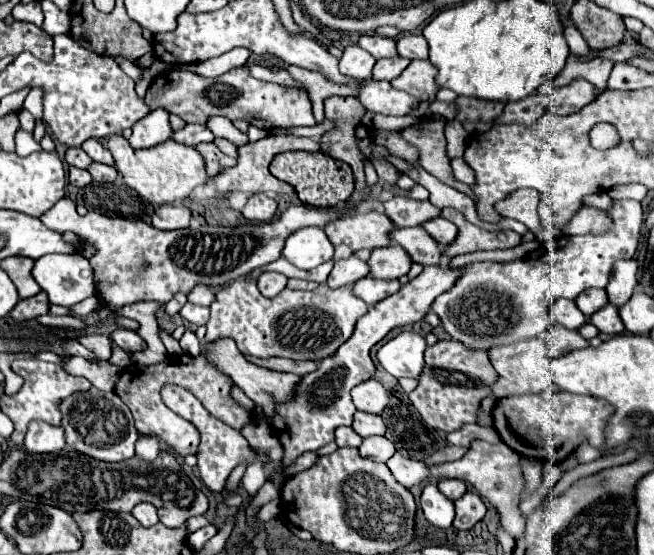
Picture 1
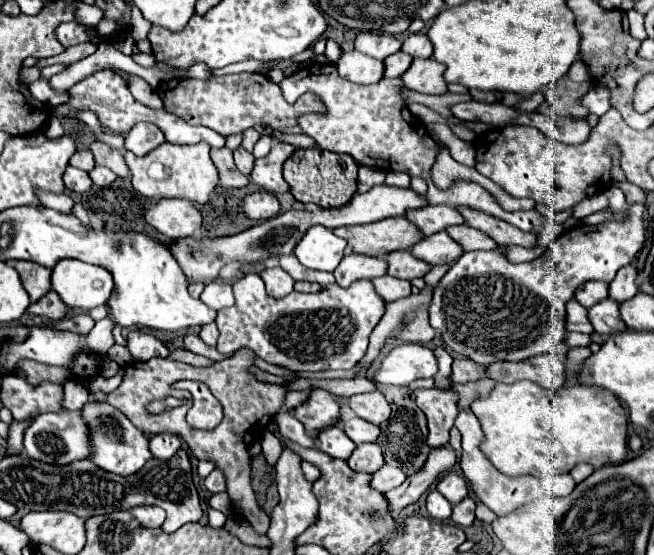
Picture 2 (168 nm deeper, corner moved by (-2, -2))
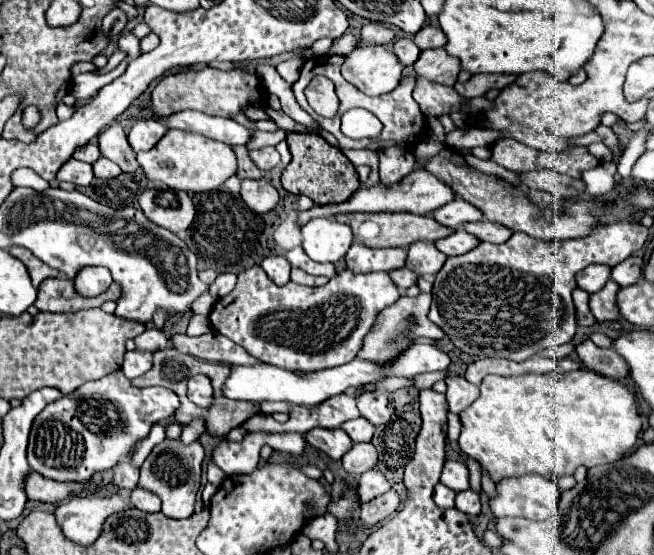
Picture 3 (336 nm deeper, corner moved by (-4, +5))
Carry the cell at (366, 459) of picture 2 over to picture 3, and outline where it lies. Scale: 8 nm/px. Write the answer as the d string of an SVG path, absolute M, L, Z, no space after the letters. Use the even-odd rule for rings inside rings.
M353 443L353 447L343 455L343 467L347 473L359 477L377 465L377 449L373 443Z

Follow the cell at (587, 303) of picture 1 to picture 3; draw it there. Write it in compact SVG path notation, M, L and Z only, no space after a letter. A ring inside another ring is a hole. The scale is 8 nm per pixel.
M589 265L587 269L577 273L577 287L587 291L589 295L593 295L605 287L605 283L609 281L609 275L611 275L611 267Z

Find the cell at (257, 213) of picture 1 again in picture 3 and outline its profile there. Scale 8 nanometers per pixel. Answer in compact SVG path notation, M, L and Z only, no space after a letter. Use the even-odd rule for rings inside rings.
M245 179L241 183L241 197L249 209L255 213L269 213L279 203L279 193L271 183Z

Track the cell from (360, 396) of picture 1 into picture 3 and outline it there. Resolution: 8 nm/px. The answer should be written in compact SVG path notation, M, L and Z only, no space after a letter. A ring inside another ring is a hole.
M365 391L365 393L361 393L357 397L357 409L373 425L385 425L391 419L389 399L381 391Z

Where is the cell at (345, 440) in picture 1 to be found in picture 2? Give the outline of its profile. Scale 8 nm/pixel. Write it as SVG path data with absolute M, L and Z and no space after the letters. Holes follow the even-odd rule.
M339 426L321 430L317 436L317 446L321 452L339 460L347 460L355 450L355 444L347 438L347 434Z

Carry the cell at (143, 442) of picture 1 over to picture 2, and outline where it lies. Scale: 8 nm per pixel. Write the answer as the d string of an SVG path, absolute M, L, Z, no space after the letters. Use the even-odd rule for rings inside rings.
M157 434L151 438L151 452L155 458L171 458L181 448L181 438L175 434Z

